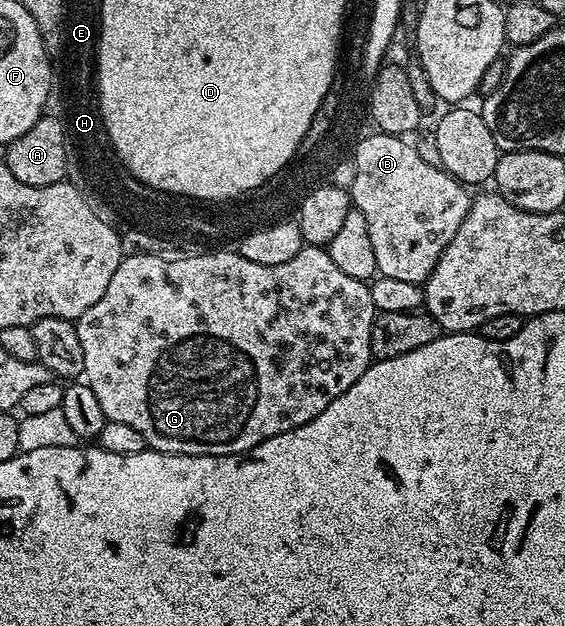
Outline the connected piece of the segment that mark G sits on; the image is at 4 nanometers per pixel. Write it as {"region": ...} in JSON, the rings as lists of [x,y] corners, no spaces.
{"region":[[[306,245],[296,255],[292,255],[292,259],[286,259],[284,263],[276,263],[275,265],[252,263],[252,259],[244,259],[244,255],[240,255],[236,251],[230,251],[230,253],[194,253],[191,257],[174,257],[171,261],[166,257],[157,257],[156,254],[150,253],[154,251],[144,252],[148,253],[134,253],[131,257],[130,254],[123,256],[120,267],[116,267],[116,275],[112,275],[104,295],[100,295],[100,300],[92,303],[92,307],[88,307],[88,311],[84,311],[84,315],[78,317],[76,324],[78,326],[78,334],[80,335],[80,348],[84,350],[84,381],[90,385],[93,394],[96,395],[97,402],[100,403],[106,420],[124,423],[135,431],[140,431],[140,435],[144,435],[146,444],[151,450],[160,453],[183,453],[193,457],[233,457],[235,455],[245,455],[260,443],[264,443],[264,439],[272,439],[272,435],[280,435],[284,431],[292,431],[296,427],[316,419],[316,415],[320,415],[320,411],[324,411],[324,407],[328,407],[328,403],[332,403],[332,399],[344,395],[344,391],[348,391],[348,387],[352,387],[352,383],[356,383],[356,379],[360,379],[360,375],[364,375],[364,371],[372,363],[370,332],[372,331],[371,324],[376,316],[376,308],[374,309],[374,297],[370,294],[369,288],[371,286],[360,279],[352,279],[352,275],[347,275],[346,272],[340,271],[340,267],[336,267],[336,263],[332,263],[330,254],[325,248],[317,245]]]}

